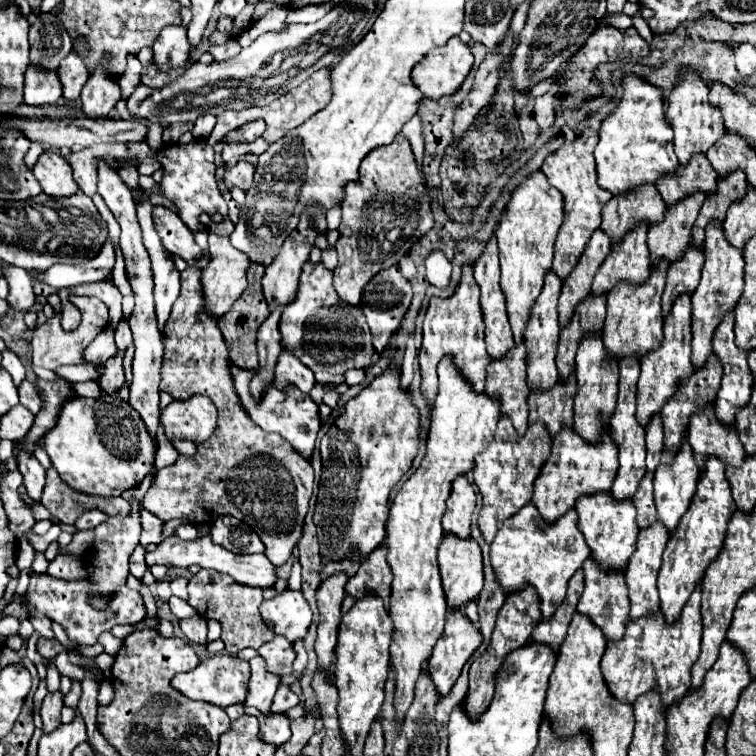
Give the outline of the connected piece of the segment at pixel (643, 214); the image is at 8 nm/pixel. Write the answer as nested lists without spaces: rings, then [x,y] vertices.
[[[646,184],[628,192],[626,196],[612,198],[602,210],[602,226],[608,236],[612,236],[612,244],[632,228],[632,224],[640,224],[640,220],[648,220],[648,226],[656,224],[660,216],[664,216],[664,202],[654,184]]]

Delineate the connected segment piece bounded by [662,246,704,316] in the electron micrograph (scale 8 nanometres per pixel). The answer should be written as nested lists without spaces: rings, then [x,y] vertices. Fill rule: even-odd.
[[[690,246],[684,258],[670,266],[666,288],[662,294],[662,316],[668,316],[668,308],[672,308],[672,300],[676,300],[676,296],[682,296],[684,292],[692,294],[696,290],[696,284],[700,282],[702,264],[704,254]]]

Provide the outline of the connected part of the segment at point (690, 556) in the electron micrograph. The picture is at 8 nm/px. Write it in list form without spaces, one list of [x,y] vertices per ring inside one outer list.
[[[708,458],[706,470],[700,474],[696,496],[688,512],[682,516],[674,536],[668,540],[664,550],[664,562],[658,574],[658,592],[664,616],[668,620],[676,620],[680,616],[680,608],[688,602],[688,596],[696,590],[696,584],[704,578],[704,572],[712,560],[716,560],[716,552],[720,552],[720,544],[724,542],[724,532],[728,532],[728,516],[736,510],[732,500],[730,484],[724,476],[724,464],[718,458]]]

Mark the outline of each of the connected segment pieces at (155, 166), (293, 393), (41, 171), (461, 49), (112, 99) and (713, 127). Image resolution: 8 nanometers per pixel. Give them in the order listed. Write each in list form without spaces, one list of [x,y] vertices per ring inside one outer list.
[[[148,155],[145,157],[140,165],[137,167],[137,170],[140,175],[151,176],[155,171],[160,169],[161,165],[157,160],[155,155]]]
[[[232,366],[234,388],[236,388],[236,392],[238,392],[238,396],[240,396],[242,404],[244,404],[244,408],[246,408],[246,412],[250,414],[250,418],[258,426],[262,426],[266,432],[278,432],[284,440],[288,440],[292,444],[292,448],[296,448],[296,452],[300,452],[300,456],[310,458],[312,456],[312,450],[314,450],[316,434],[318,434],[318,430],[322,426],[318,404],[310,396],[302,394],[300,390],[296,390],[292,386],[288,390],[280,392],[274,384],[270,384],[268,390],[266,390],[266,394],[264,394],[264,398],[260,402],[256,402],[250,396],[250,392],[248,392],[248,384],[250,384],[250,378],[252,376],[254,376],[252,370],[240,370],[240,368]]]
[[[44,152],[34,164],[32,172],[48,196],[62,198],[72,196],[78,190],[68,160],[58,152]]]
[[[454,36],[446,46],[432,48],[432,52],[414,66],[412,80],[428,98],[450,96],[462,86],[472,64],[474,56],[468,44]]]
[[[104,70],[92,74],[82,90],[82,116],[84,118],[110,118],[120,100],[120,86]]]
[[[684,70],[680,74],[678,86],[672,90],[668,98],[666,116],[668,116],[668,124],[672,124],[674,130],[672,144],[680,164],[686,164],[694,154],[706,154],[708,148],[716,144],[720,136],[724,136],[724,120],[720,116],[720,110],[708,104],[708,86],[694,70]]]

